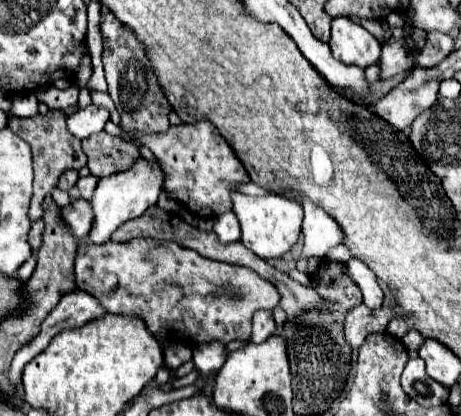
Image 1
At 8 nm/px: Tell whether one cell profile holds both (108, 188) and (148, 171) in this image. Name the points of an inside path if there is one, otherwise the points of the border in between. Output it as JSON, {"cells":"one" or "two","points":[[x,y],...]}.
{"cells":"one","points":[[130,193]]}

